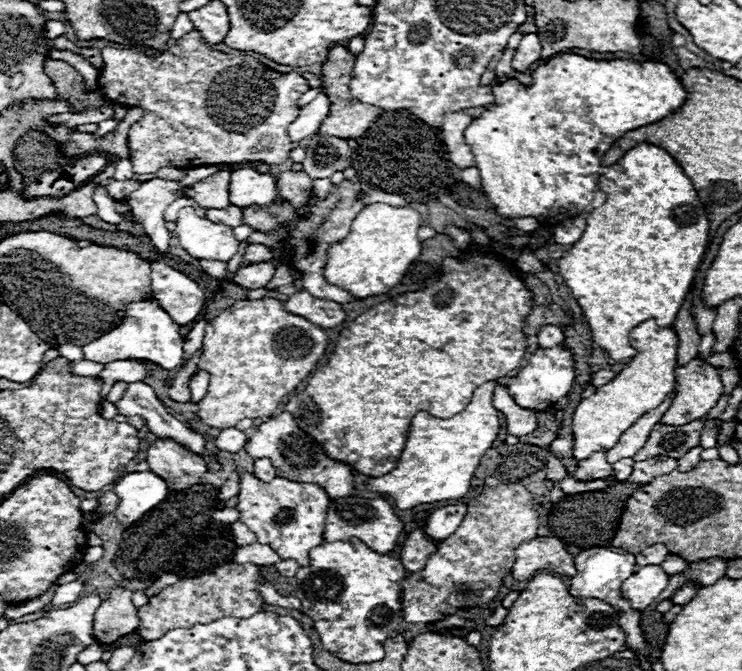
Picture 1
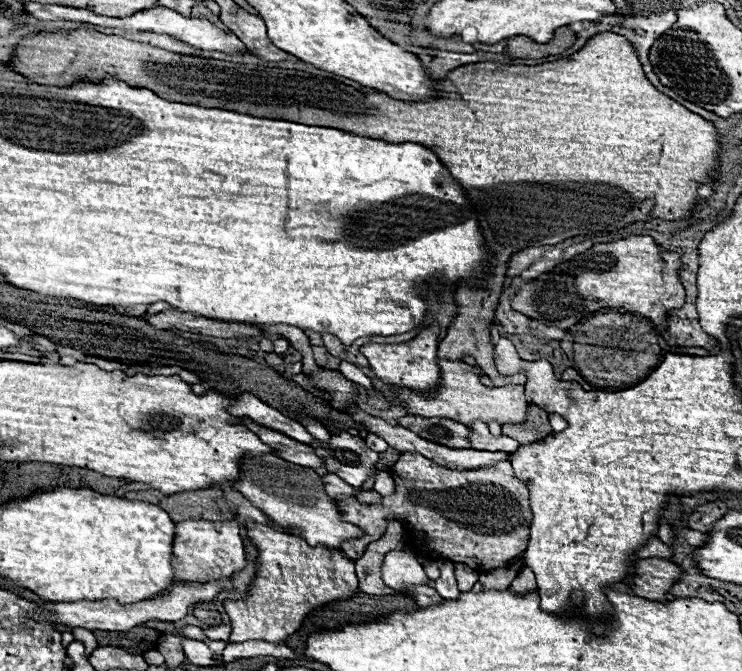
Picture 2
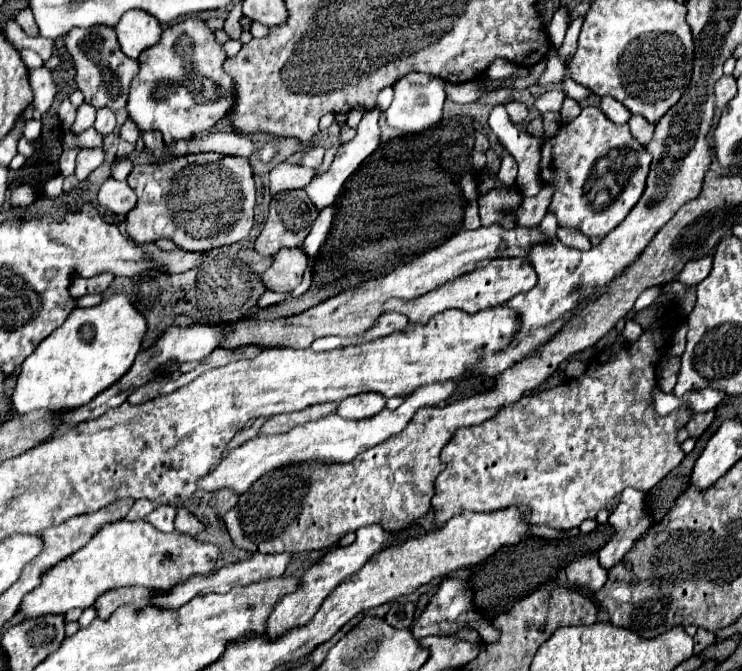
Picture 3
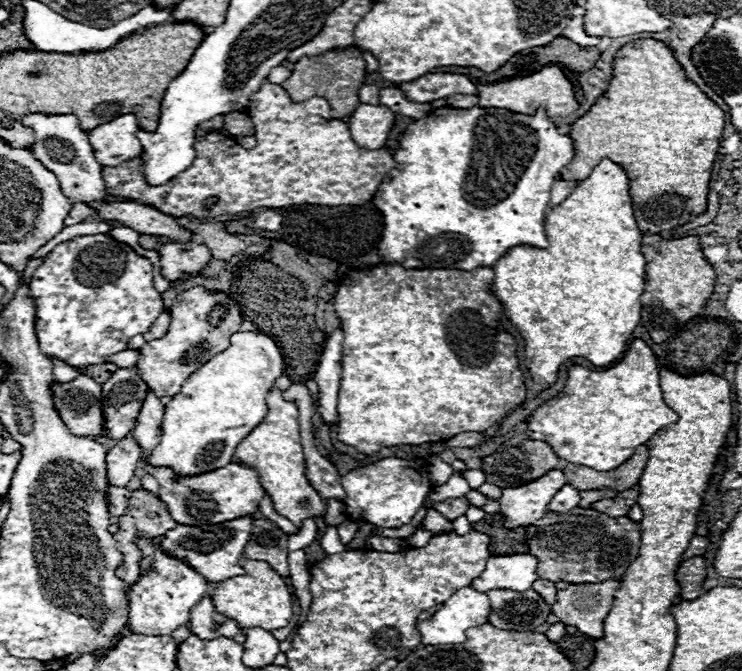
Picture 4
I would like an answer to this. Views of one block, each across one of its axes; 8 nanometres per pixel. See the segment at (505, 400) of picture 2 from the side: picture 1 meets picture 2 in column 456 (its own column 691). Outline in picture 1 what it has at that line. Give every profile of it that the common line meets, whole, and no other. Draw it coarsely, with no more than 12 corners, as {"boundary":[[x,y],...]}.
{"boundary":[[700,358],[678,366],[660,422],[682,426],[716,406],[722,382]]}

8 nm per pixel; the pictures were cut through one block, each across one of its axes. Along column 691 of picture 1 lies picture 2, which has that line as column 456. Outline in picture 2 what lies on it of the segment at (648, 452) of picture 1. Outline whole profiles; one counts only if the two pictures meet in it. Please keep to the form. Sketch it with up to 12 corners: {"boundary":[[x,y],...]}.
{"boundary":[[406,414],[402,428],[448,448],[472,448],[470,430],[454,420]]}

